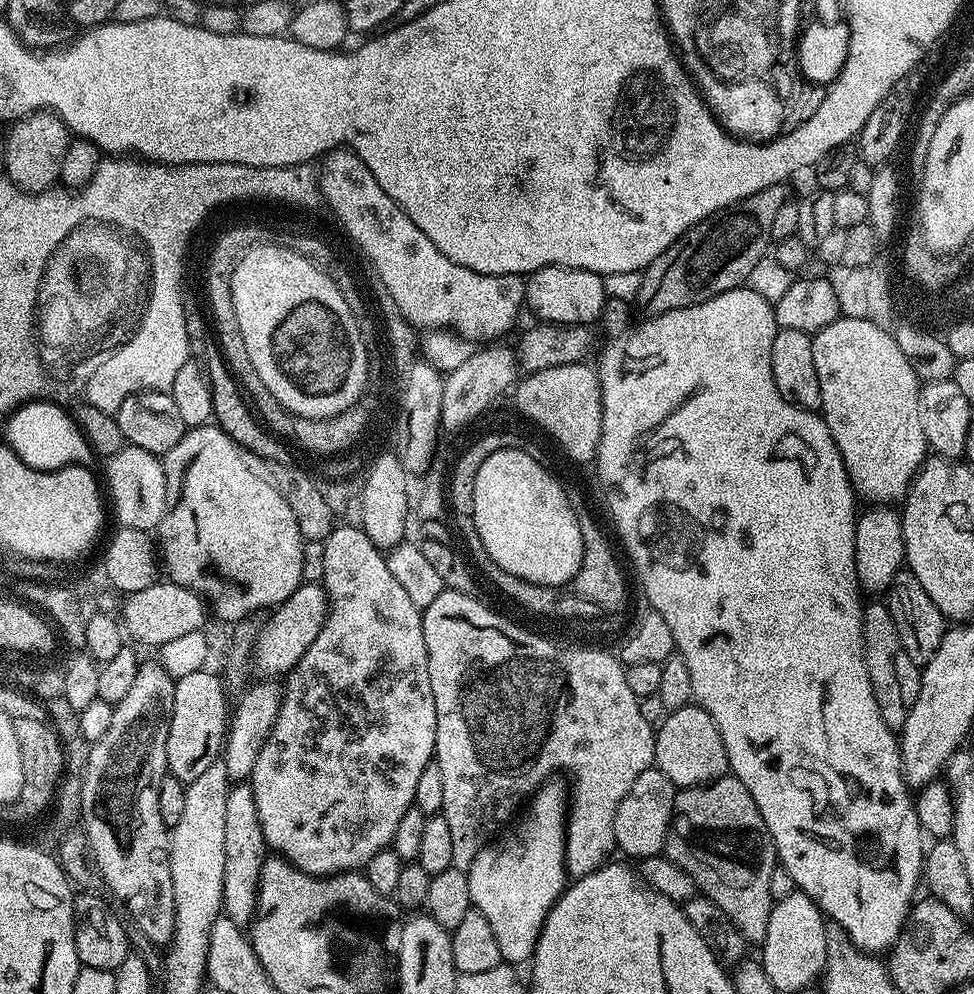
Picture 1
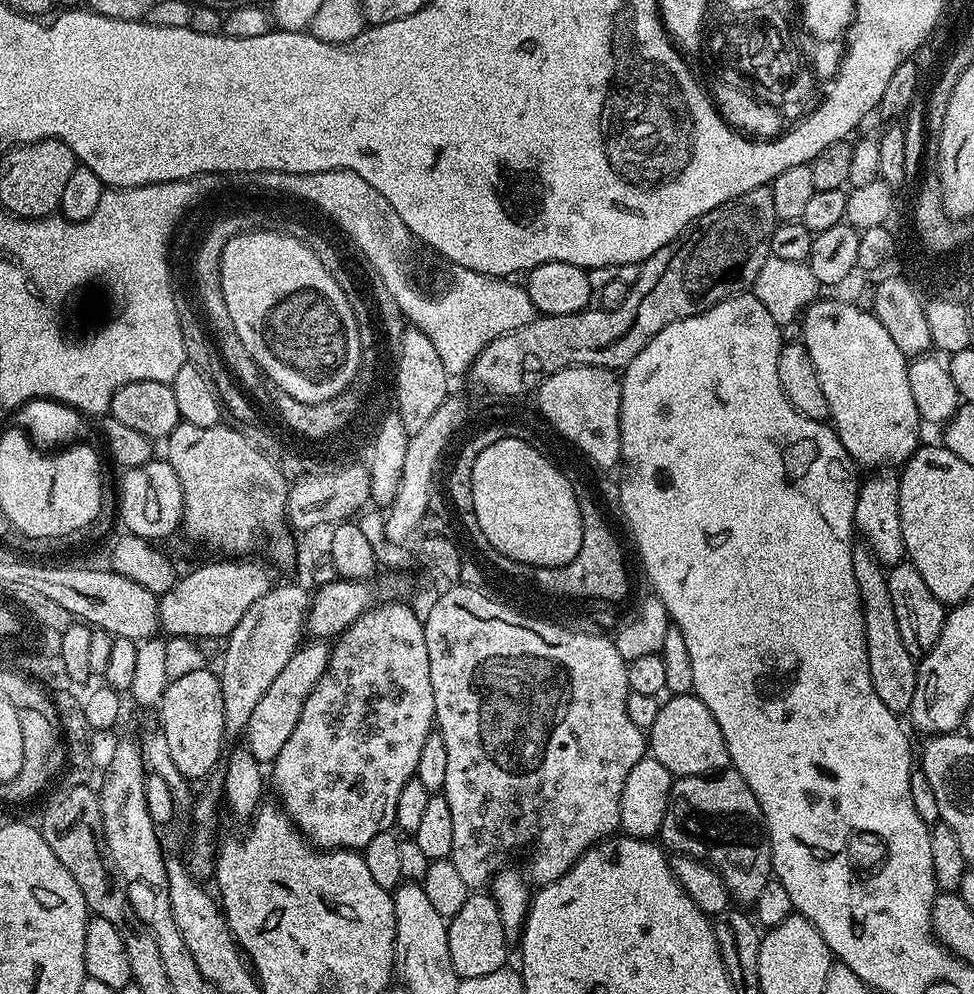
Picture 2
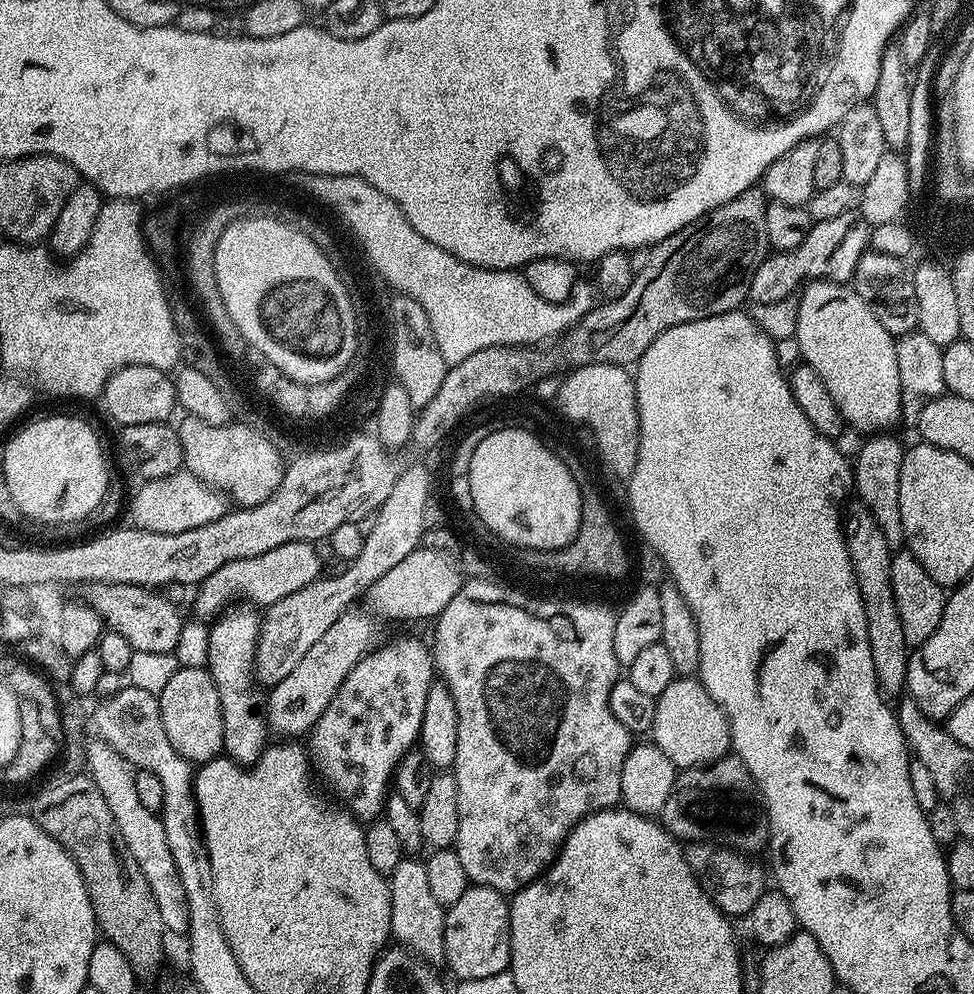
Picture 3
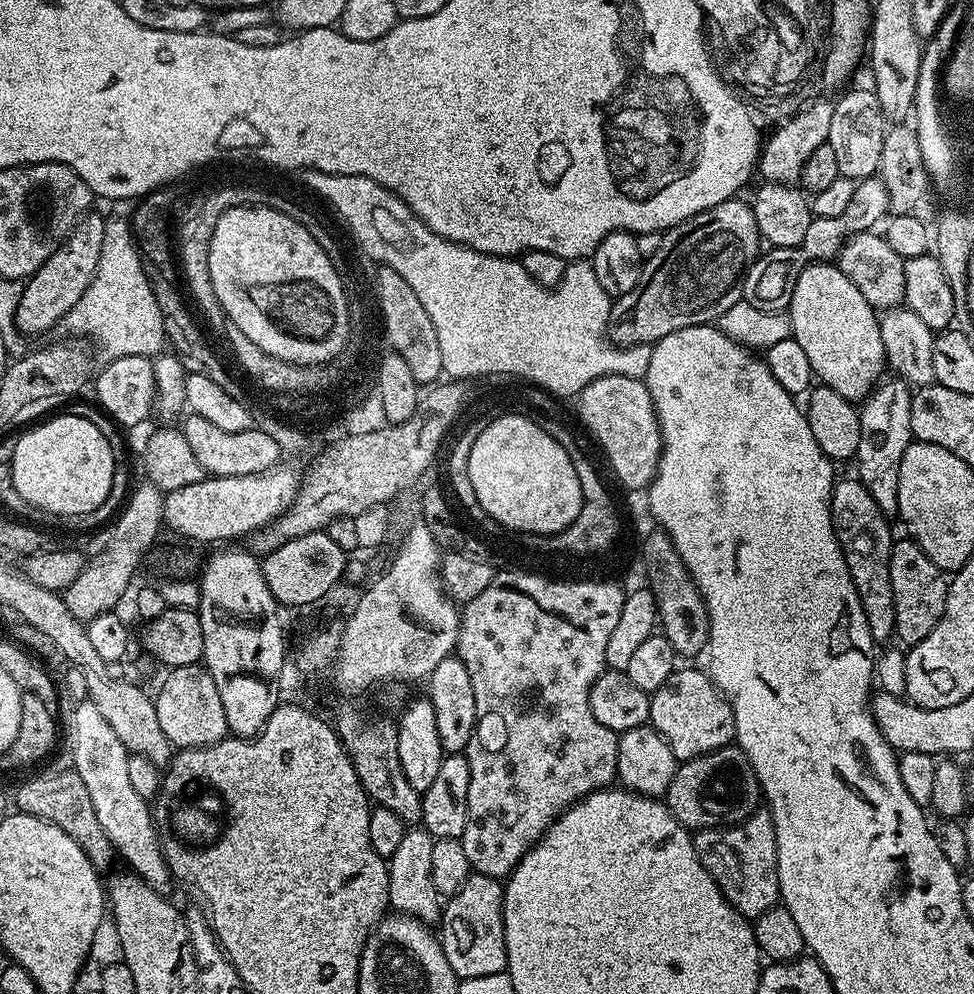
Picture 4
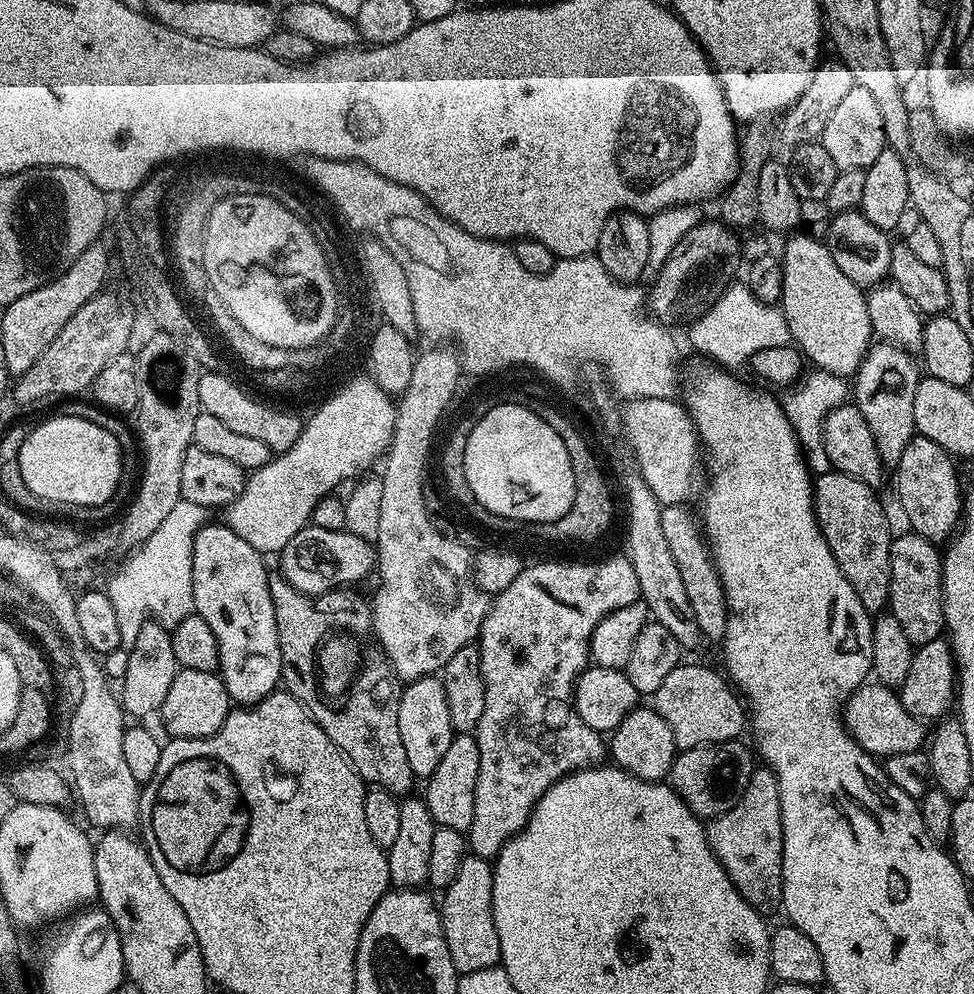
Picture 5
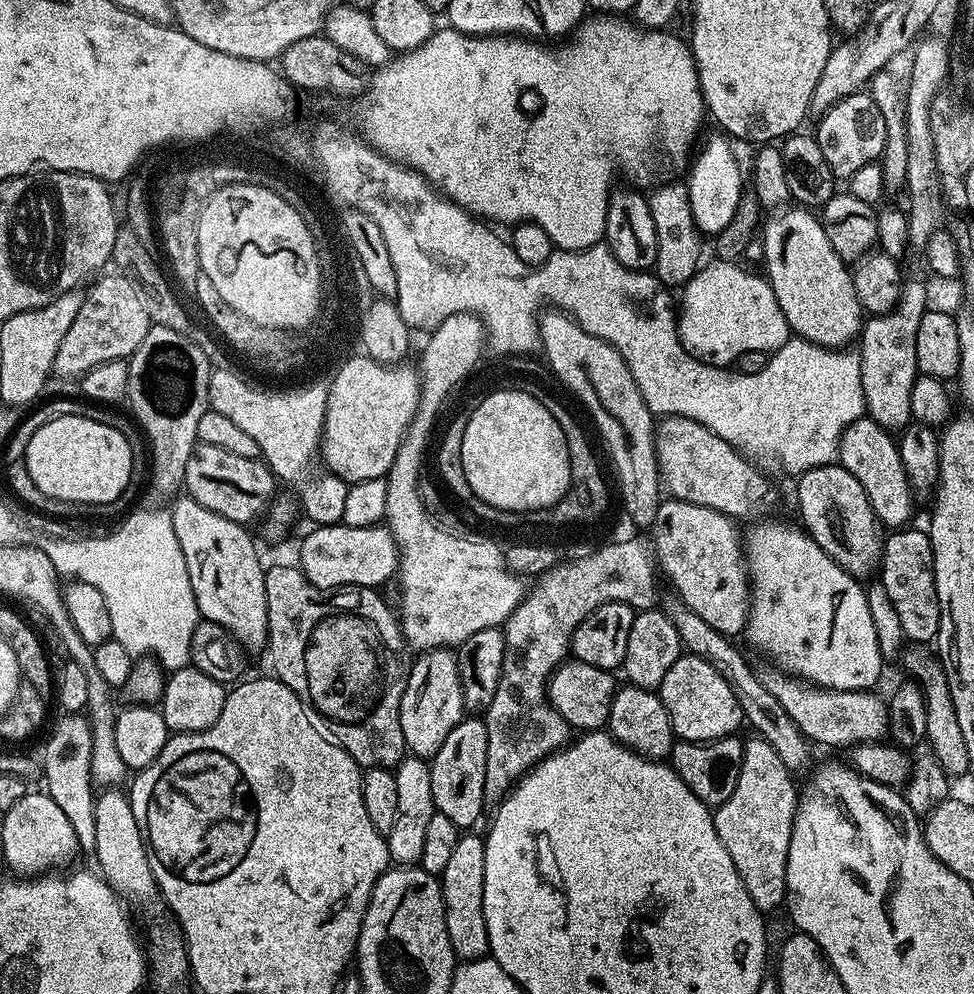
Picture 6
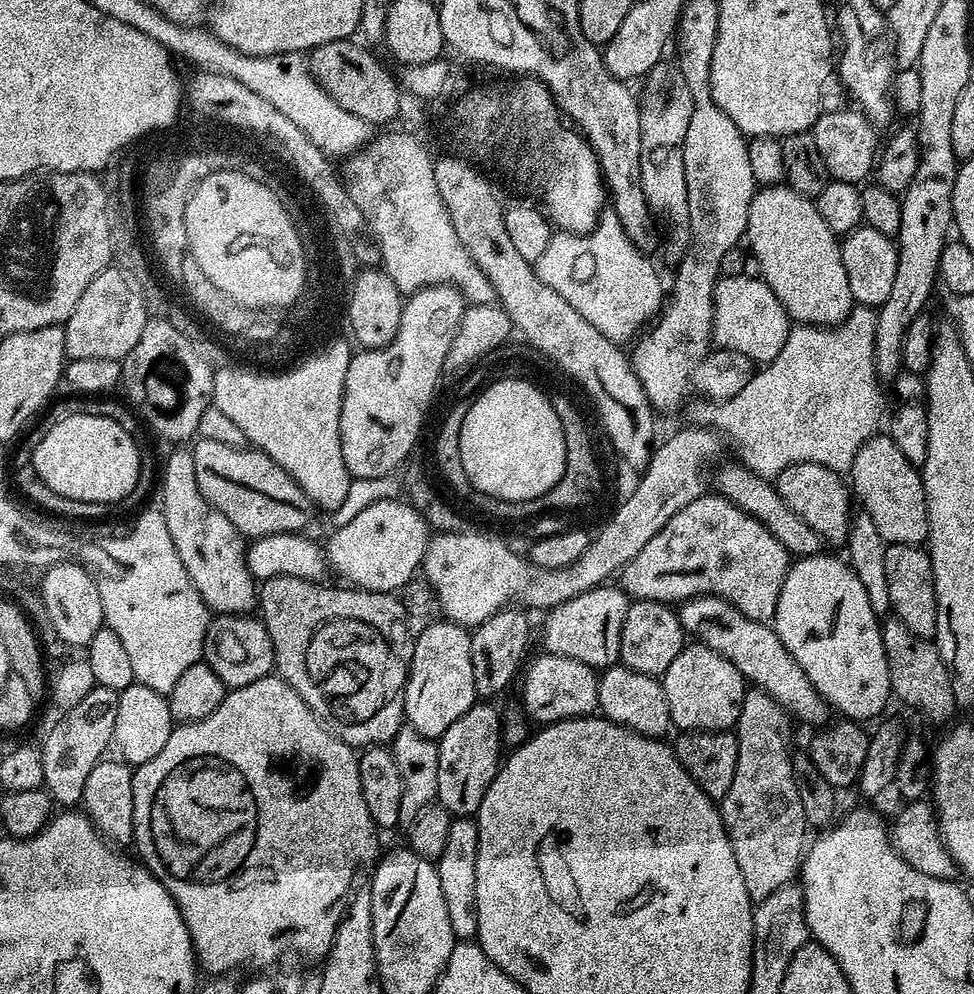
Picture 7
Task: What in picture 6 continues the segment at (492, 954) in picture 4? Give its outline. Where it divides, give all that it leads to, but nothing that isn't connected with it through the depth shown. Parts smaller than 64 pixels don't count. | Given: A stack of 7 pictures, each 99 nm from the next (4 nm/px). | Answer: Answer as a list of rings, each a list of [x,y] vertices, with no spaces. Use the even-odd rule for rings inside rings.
[[[472,830],[465,831],[458,838],[458,846],[454,846],[446,870],[438,879],[442,898],[444,899],[444,917],[446,918],[446,934],[450,934],[450,946],[454,950],[457,961],[483,960],[489,955],[490,938],[486,934],[486,914],[482,914],[482,882],[486,879],[486,850],[484,836]]]

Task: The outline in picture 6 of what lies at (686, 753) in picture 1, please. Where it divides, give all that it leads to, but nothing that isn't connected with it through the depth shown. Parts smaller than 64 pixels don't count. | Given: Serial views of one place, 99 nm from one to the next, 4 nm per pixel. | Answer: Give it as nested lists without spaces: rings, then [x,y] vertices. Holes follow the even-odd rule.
[[[682,654],[658,689],[660,701],[670,714],[672,731],[682,740],[720,740],[739,733],[745,723],[742,706],[726,678],[710,662],[691,654]]]

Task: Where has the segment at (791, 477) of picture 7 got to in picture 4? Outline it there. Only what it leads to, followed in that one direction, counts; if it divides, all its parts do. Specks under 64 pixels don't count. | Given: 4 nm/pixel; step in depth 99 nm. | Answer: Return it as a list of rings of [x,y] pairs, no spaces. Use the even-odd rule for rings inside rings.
[[[858,478],[837,479],[832,486],[832,525],[840,543],[854,590],[858,590],[858,602],[862,602],[862,614],[866,614],[866,626],[870,626],[873,641],[892,640],[896,634],[894,622],[894,586],[890,586],[890,554],[894,543],[889,517],[874,502],[870,490],[862,486]]]

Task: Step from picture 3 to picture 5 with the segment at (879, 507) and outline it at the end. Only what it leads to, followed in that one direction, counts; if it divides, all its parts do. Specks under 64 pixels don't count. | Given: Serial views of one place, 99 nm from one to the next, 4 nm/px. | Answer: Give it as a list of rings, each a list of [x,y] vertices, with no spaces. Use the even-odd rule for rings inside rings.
[[[876,342],[862,358],[854,377],[854,403],[858,410],[862,410],[862,418],[866,418],[870,434],[874,434],[874,446],[885,466],[895,466],[898,458],[902,458],[902,450],[906,450],[912,437],[917,435],[914,426],[914,390],[918,390],[922,372],[917,361],[915,364],[912,360],[915,359],[896,344]]]

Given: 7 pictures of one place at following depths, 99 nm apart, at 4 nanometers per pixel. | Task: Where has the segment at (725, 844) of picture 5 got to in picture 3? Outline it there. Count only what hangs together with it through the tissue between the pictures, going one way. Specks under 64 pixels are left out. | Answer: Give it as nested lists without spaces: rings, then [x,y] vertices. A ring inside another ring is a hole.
[[[688,842],[683,845],[683,849],[690,870],[702,878],[704,890],[712,897],[714,906],[729,918],[747,917],[754,902],[758,902],[758,898],[762,898],[762,894],[766,890],[765,865],[763,868],[756,861],[759,859],[749,858],[745,853],[736,852],[733,848],[713,847],[708,842]]]

